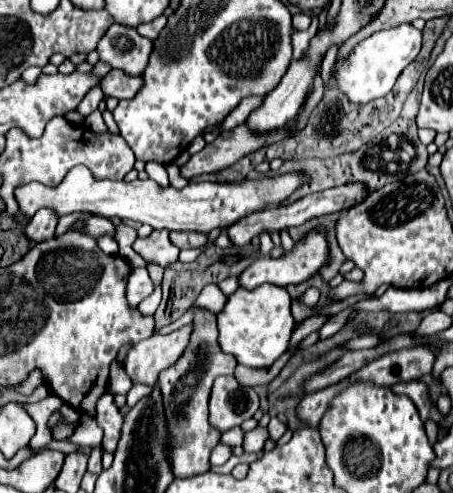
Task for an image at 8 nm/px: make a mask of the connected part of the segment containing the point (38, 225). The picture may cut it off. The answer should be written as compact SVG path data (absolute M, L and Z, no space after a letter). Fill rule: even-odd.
M41 209L37 211L35 219L31 219L23 233L25 237L31 241L31 243L39 243L39 241L47 241L55 235L55 227L57 227L57 217L53 211L47 211L47 209Z

